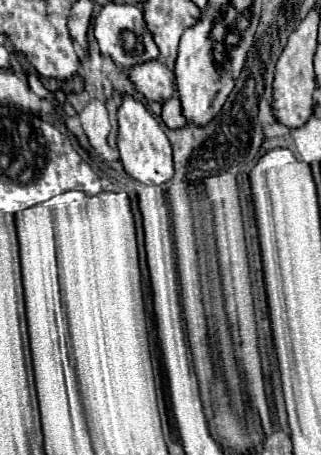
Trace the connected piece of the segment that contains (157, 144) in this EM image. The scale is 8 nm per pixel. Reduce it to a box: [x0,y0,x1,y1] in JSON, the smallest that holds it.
[117,95,173,185]

